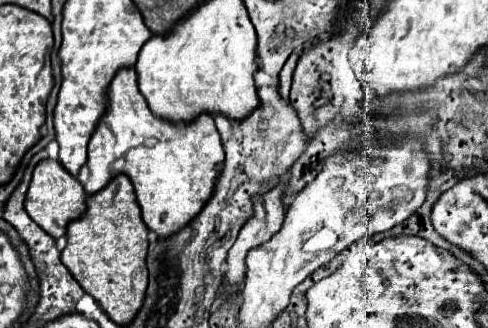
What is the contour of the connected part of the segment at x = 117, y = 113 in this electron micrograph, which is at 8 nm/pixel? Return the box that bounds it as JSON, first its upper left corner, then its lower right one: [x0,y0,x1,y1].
[83,69,225,239]

